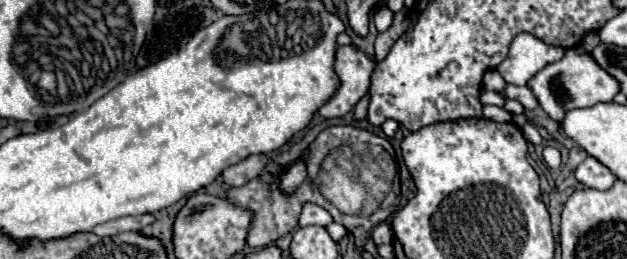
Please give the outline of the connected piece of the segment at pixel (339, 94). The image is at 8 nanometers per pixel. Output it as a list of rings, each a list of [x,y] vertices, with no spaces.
[[[338,46],[334,58],[334,72],[340,80],[340,88],[330,100],[320,106],[318,114],[324,118],[340,118],[348,114],[356,106],[356,102],[366,96],[374,68],[374,56],[366,56],[358,46]]]

